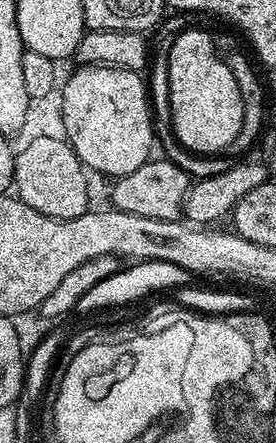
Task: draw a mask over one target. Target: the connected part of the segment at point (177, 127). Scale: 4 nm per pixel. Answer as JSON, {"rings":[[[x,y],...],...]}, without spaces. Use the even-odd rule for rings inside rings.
{"rings":[[[202,29],[185,30],[170,49],[170,125],[174,127],[177,142],[187,150],[199,156],[218,156],[221,150],[229,151],[236,132],[240,132],[240,124],[244,124],[244,100],[229,61],[218,55],[209,32]]]}

